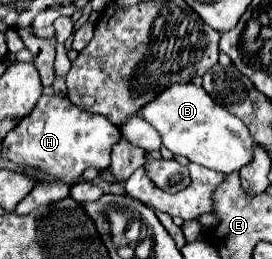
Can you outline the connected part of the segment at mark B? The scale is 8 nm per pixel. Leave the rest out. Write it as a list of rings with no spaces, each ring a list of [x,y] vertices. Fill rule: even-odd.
[[[192,82],[166,86],[152,102],[138,110],[138,116],[158,130],[162,146],[166,146],[172,154],[186,156],[190,162],[202,164],[210,170],[230,174],[240,170],[252,158],[254,140],[246,124],[222,106],[214,104],[204,88],[198,88]]]

